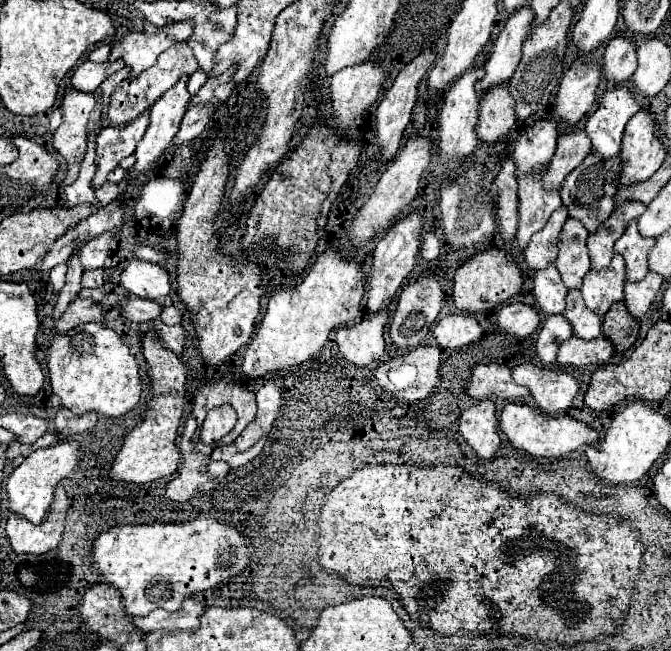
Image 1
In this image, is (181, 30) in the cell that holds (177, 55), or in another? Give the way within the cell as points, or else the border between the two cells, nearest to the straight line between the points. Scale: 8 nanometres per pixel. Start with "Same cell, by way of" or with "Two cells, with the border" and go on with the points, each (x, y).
Two cells, with the border (129, 78), (138, 77), (146, 70), (149, 70), (158, 61), (160, 54), (168, 50), (168, 48), (178, 45), (180, 42), (187, 42)

